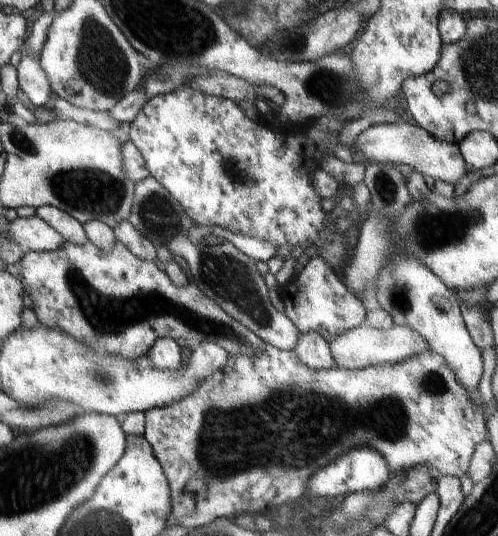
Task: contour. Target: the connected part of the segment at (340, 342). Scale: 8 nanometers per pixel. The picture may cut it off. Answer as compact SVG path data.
M363 323L359 327L348 329L348 331L340 331L340 335L336 335L332 341L328 347L337 365L349 370L397 364L412 356L420 355L424 350L431 349L427 341L424 341L420 335L416 335L416 331L412 331L410 327L398 325L388 330L378 330Z

